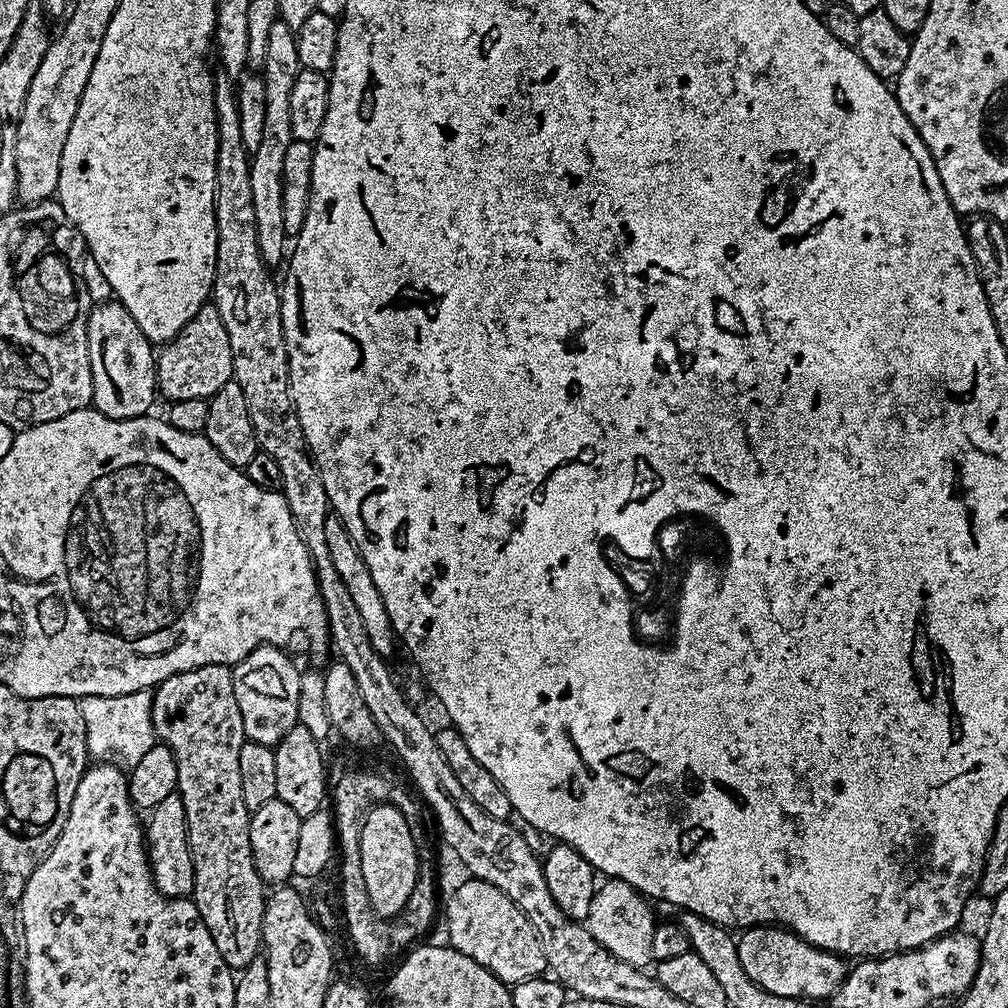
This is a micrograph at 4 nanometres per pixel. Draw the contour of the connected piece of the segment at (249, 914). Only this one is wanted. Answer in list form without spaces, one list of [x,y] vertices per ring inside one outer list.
[[[207,664],[166,678],[152,692],[152,718],[157,737],[172,749],[178,766],[176,792],[186,806],[188,845],[196,871],[191,899],[196,901],[198,914],[202,914],[202,922],[206,922],[206,930],[210,930],[218,954],[222,954],[229,968],[246,969],[262,952],[266,885],[254,866],[248,825],[250,813],[246,802],[242,802],[238,750],[242,750],[246,737],[242,710],[238,710],[238,698],[234,698],[232,668],[227,664]]]

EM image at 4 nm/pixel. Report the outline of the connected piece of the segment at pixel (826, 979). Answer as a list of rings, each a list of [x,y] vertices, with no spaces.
[[[753,926],[743,929],[736,945],[742,970],[746,970],[752,981],[770,994],[807,998],[815,1002],[823,996],[824,999],[831,997],[846,975],[845,961],[837,953],[811,944],[783,926]]]

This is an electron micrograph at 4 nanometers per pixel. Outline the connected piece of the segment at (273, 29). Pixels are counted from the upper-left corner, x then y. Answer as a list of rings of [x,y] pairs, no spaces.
[[[277,18],[270,26],[269,34],[262,44],[264,50],[264,85],[266,86],[266,119],[262,122],[262,142],[258,142],[258,150],[250,154],[250,194],[254,194],[254,210],[256,211],[256,229],[260,254],[264,263],[274,265],[284,252],[284,191],[286,185],[282,176],[282,162],[286,160],[286,146],[290,146],[292,123],[290,122],[290,89],[294,86],[294,78],[300,73],[300,59],[296,34],[286,22]]]

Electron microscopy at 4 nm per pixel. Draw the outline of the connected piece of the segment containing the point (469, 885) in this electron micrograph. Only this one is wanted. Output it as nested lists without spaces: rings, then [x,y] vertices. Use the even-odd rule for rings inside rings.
[[[475,878],[465,881],[453,890],[444,908],[444,916],[448,919],[447,943],[493,972],[503,984],[511,986],[541,975],[548,968],[548,963],[538,934],[526,914],[522,914],[522,910],[518,910],[518,906],[510,902],[502,890],[486,881]]]

